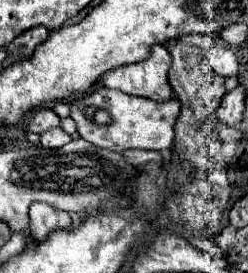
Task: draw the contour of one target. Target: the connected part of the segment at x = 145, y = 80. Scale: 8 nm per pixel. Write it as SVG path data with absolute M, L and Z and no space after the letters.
M153 46L153 52L147 60L117 66L107 74L103 74L103 84L107 88L115 88L125 94L165 102L175 96L171 92L171 84L167 84L169 68L171 68L169 50L165 46Z

